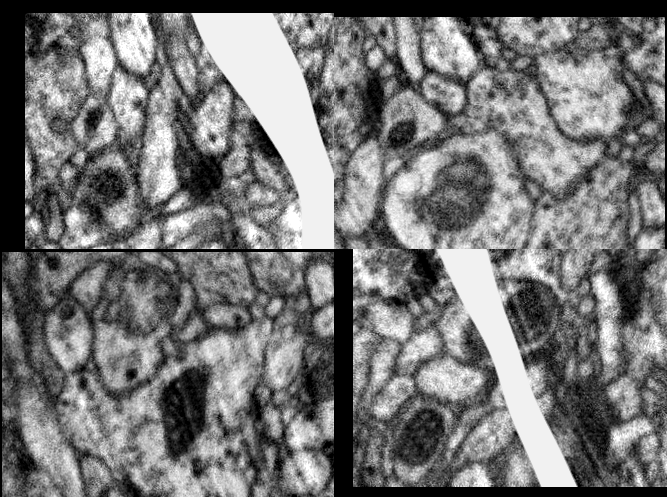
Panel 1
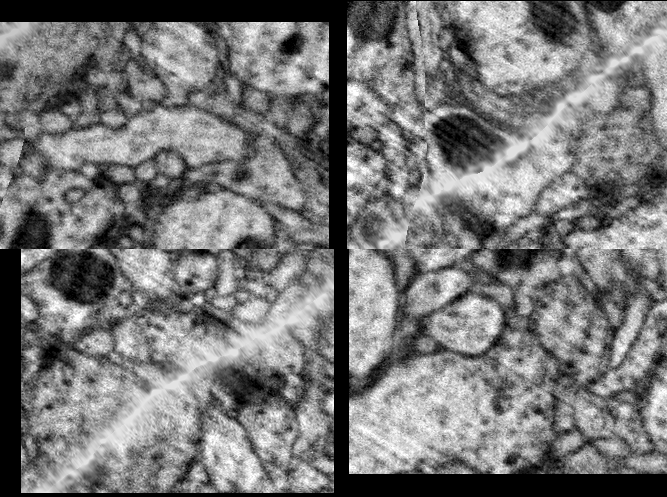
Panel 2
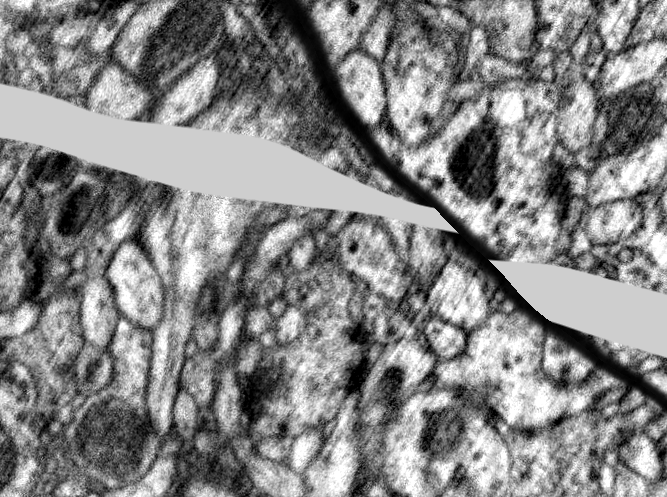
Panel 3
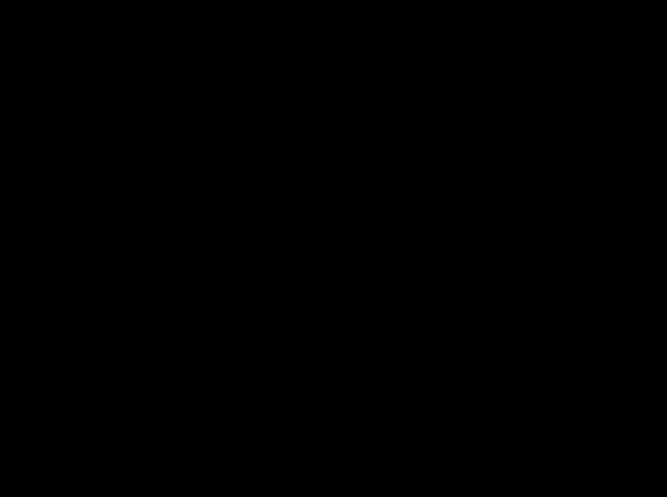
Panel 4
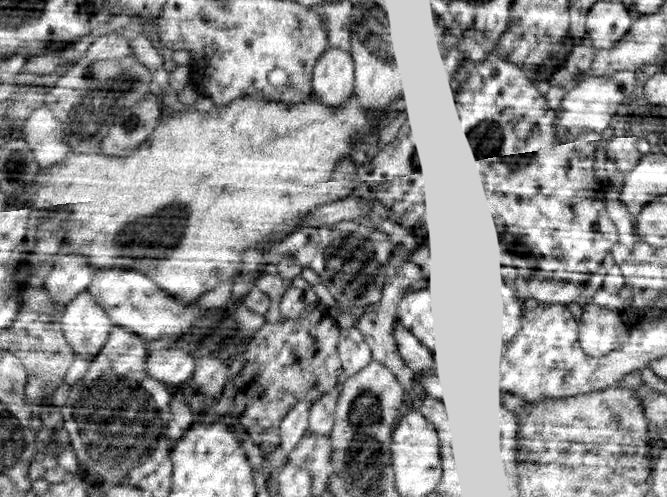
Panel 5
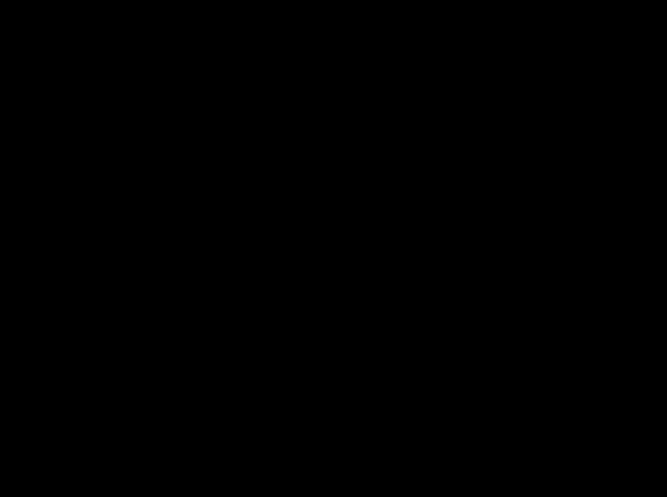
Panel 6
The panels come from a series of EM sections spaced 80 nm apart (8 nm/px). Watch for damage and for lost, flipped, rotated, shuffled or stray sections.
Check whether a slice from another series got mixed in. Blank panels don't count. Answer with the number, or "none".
2

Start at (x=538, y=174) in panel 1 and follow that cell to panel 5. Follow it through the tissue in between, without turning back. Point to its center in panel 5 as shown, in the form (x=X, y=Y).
(x=545, y=359)

